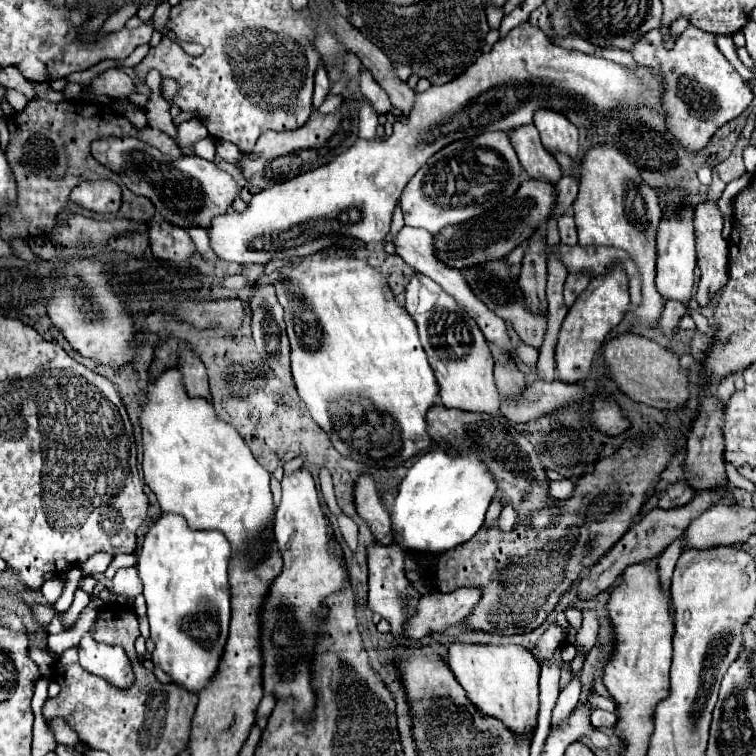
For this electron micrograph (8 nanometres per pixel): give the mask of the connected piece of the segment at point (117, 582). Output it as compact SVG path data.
M121 568L113 580L105 580L105 588L115 592L115 594L121 594L121 596L127 596L129 598L129 608L133 608L133 600L135 596L139 596L143 592L143 584L137 576L137 568Z

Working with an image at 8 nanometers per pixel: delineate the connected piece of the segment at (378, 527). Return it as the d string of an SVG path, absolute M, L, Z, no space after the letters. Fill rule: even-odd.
M361 474L355 480L353 498L355 498L357 514L367 522L375 540L383 546L389 546L391 544L391 536L389 536L391 534L391 518L389 518L389 512L381 506L373 476Z

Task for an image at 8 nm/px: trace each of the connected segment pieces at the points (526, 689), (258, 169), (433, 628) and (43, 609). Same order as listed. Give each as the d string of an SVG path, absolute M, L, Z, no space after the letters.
M453 644L449 646L449 664L457 682L465 688L467 698L475 704L481 716L499 718L513 734L531 736L537 728L539 714L539 662L523 646L479 646L479 644Z
M313 110L305 126L297 130L263 132L255 144L255 150L251 154L243 154L237 168L243 172L245 180L251 186L265 190L279 182L291 180L299 174L305 174L309 170L315 170L331 162L331 158L339 156L353 142L355 142L355 136L353 134L349 136L349 110L337 110L333 114L321 114L319 110Z
M457 588L449 594L431 592L421 596L415 614L405 624L405 636L409 642L419 642L429 634L445 632L461 622L475 608L479 598L479 588Z
M37 604L37 606L33 608L33 618L35 618L35 622L39 622L43 628L47 628L47 624L51 622L53 616L55 616L55 610L49 608L49 606Z

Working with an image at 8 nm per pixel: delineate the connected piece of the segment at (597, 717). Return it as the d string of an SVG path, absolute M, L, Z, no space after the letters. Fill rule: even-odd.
M595 710L593 712L593 718L591 718L593 726L613 726L615 720L617 720L617 716L615 714L609 714L605 710Z

